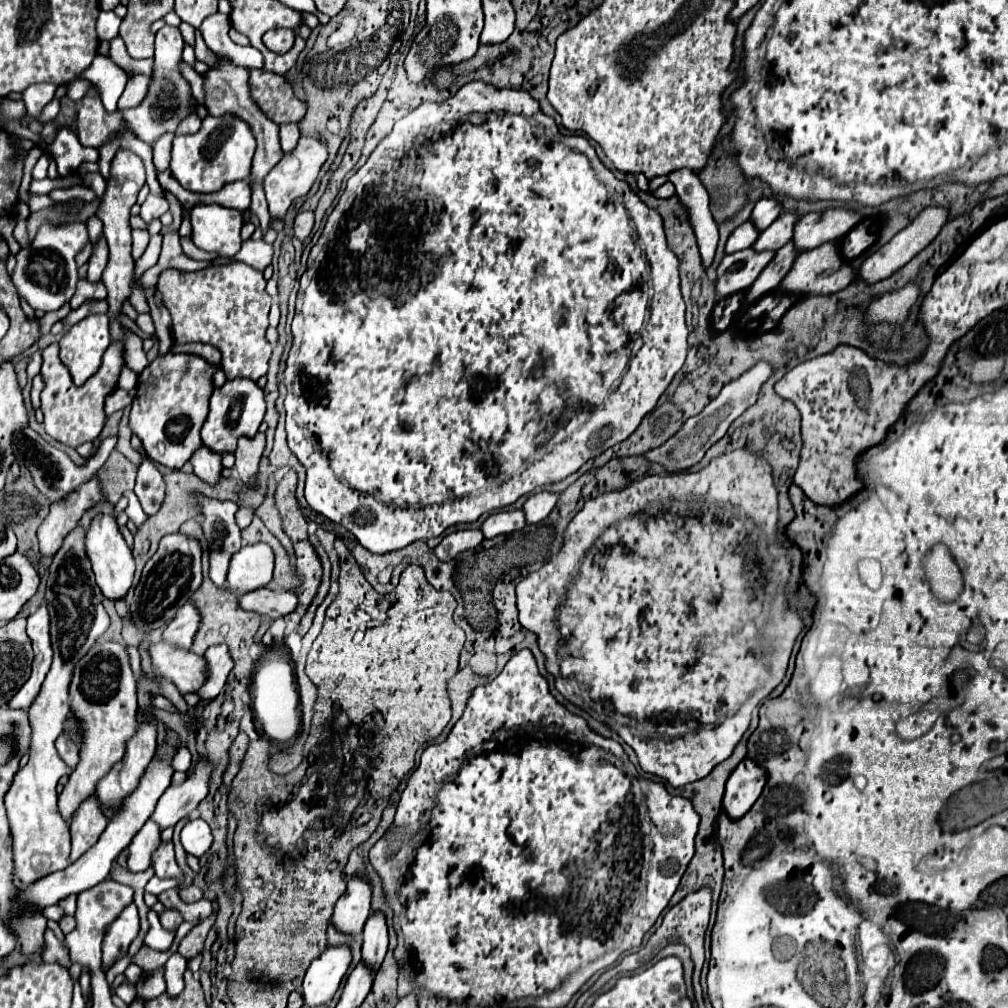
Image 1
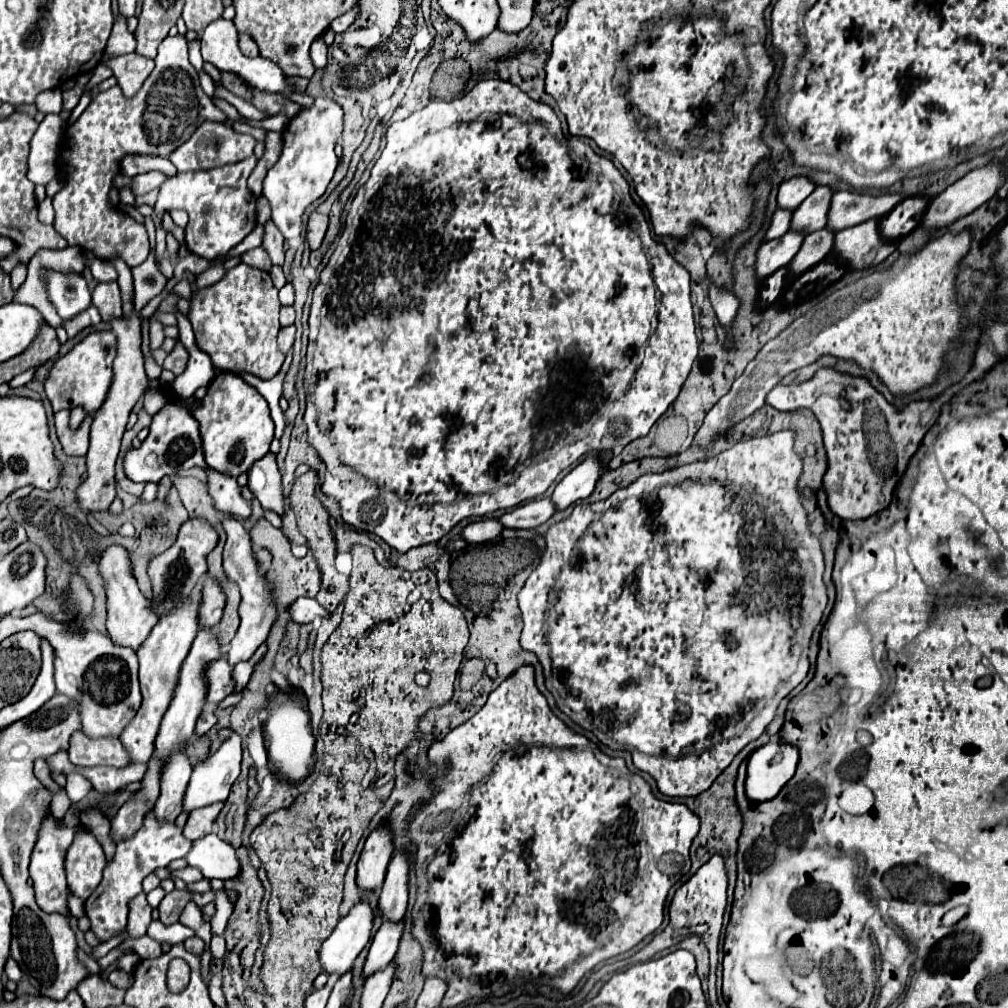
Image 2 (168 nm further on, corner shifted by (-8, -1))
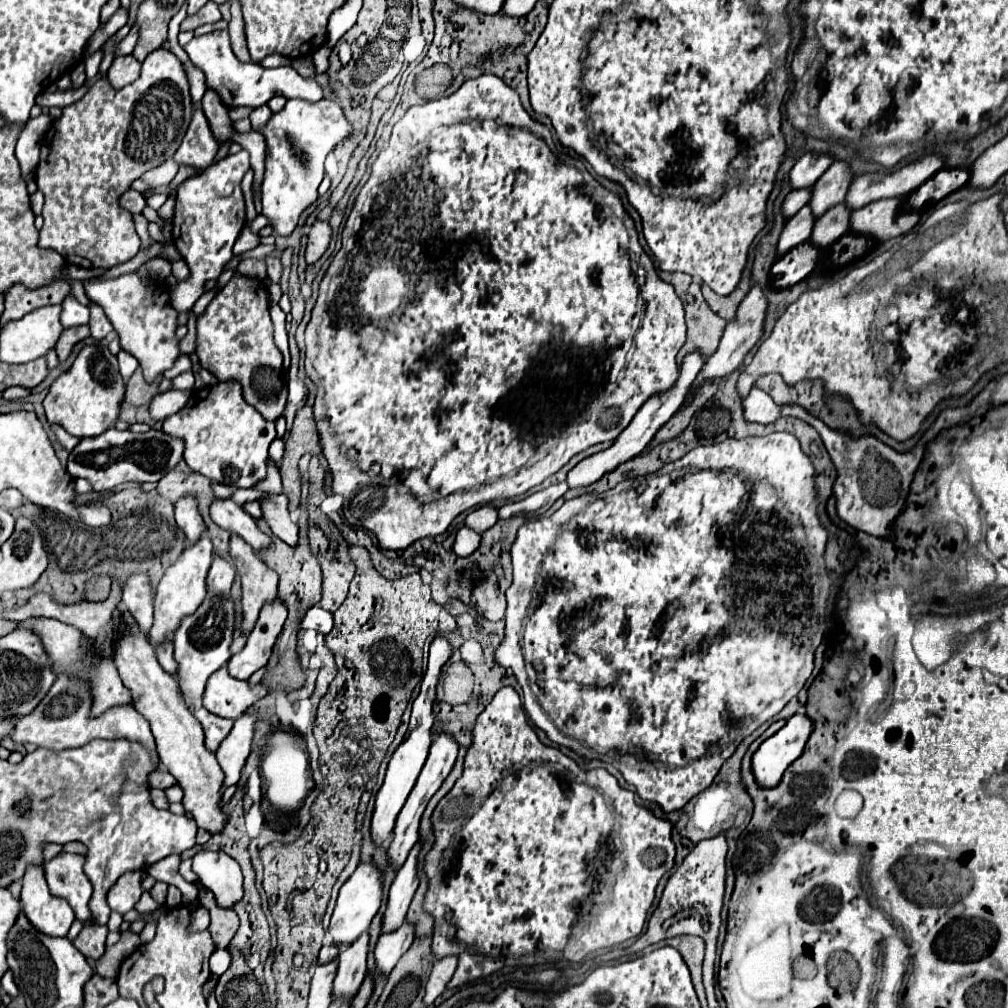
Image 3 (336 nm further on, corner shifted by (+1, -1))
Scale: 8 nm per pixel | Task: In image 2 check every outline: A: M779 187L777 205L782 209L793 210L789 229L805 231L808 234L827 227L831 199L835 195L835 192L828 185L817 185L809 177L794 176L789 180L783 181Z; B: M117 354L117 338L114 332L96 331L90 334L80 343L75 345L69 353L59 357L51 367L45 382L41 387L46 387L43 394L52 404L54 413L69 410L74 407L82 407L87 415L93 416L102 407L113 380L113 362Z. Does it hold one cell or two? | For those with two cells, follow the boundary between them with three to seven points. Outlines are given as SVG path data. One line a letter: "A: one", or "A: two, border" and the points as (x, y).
A: two, border (817, 185), (806, 198), (793, 210)
B: one

